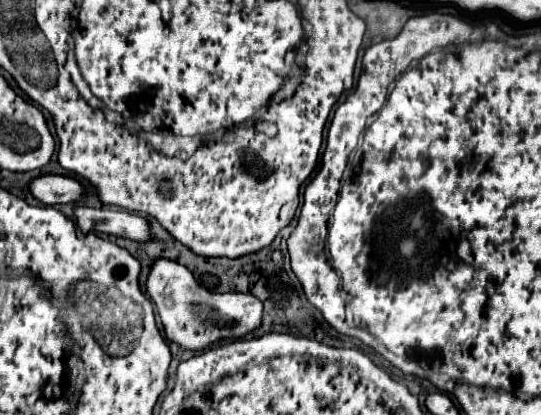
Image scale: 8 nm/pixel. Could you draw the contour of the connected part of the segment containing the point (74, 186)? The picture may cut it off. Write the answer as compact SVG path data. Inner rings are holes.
M39 175L29 183L31 195L47 205L73 203L83 195L83 187L77 179L67 175Z

